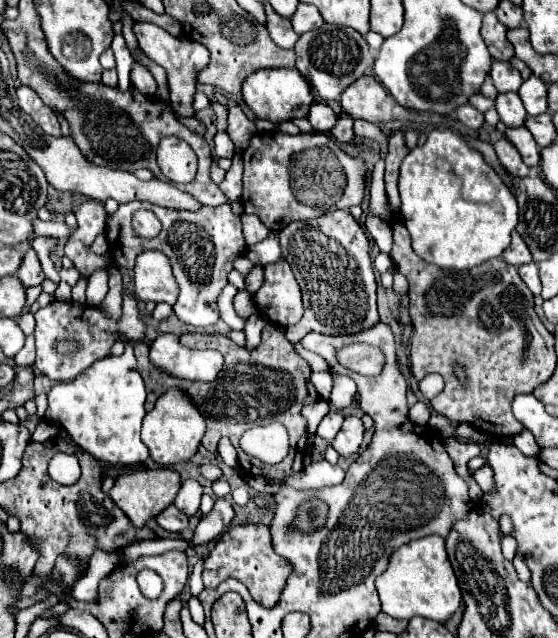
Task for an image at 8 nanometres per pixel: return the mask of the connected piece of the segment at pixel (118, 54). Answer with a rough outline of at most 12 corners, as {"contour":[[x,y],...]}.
{"contour":[[123,35],[114,36],[110,47],[116,60],[118,86],[127,90],[134,59]]}

